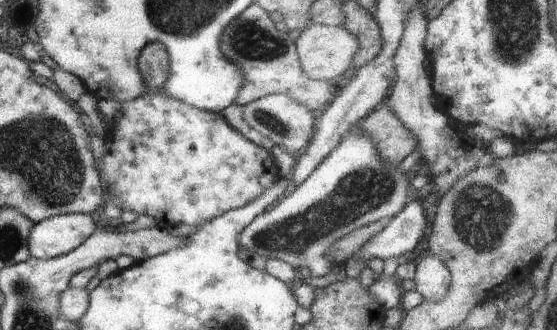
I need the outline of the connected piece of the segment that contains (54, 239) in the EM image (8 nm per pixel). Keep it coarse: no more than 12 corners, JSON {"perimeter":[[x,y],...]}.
{"perimeter":[[56,215],[32,226],[37,259],[59,257],[97,228],[90,215]]}

